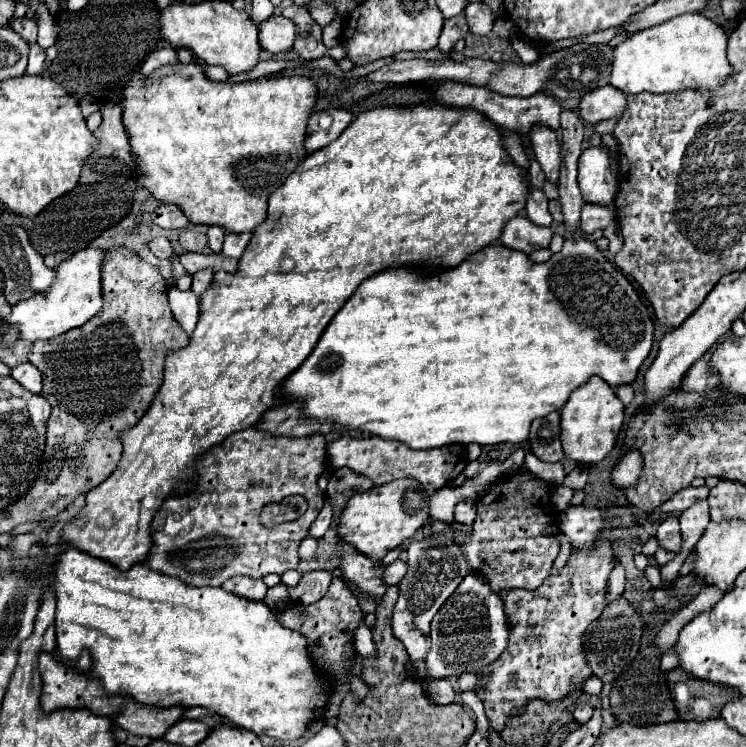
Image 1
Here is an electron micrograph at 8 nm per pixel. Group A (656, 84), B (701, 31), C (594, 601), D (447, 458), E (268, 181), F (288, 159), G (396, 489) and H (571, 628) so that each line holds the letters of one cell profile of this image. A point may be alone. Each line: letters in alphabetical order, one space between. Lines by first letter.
A B
C H
D
E F
G

